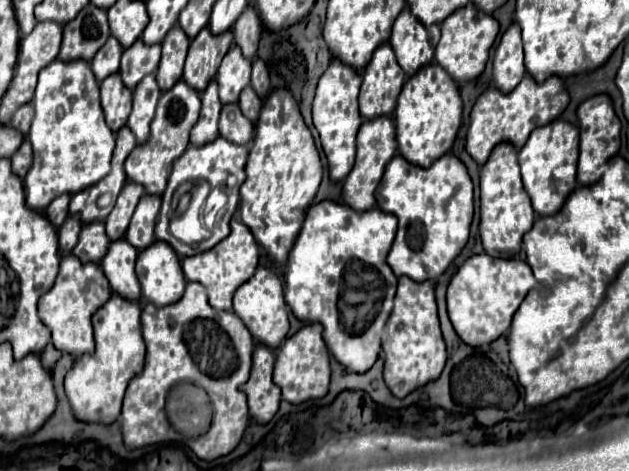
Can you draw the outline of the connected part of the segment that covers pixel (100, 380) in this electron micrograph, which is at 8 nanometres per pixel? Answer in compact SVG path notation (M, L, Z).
M113 294L95 314L95 354L83 354L75 360L73 368L65 376L65 392L73 414L83 422L103 422L111 424L121 414L121 402L129 380L141 372L145 360L145 342L141 336L141 304L137 300L127 300Z

